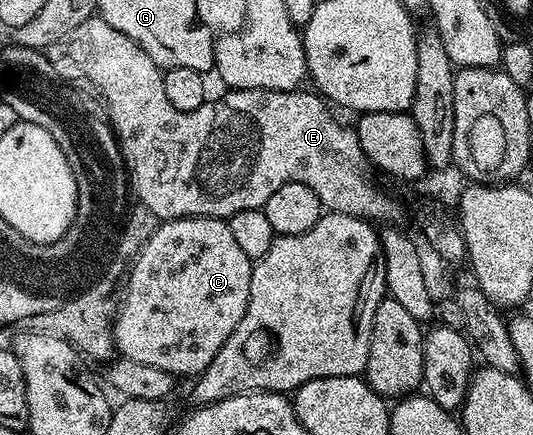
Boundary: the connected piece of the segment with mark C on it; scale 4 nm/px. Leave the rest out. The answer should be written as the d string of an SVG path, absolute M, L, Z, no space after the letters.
M199 215L163 220L150 238L145 239L140 254L127 273L124 303L122 299L112 329L116 351L130 361L142 361L142 365L166 369L166 373L173 377L200 375L210 361L214 361L218 349L226 345L226 337L234 333L238 321L242 321L246 313L253 262L246 253L242 253L236 238L230 233L230 225L223 219Z

